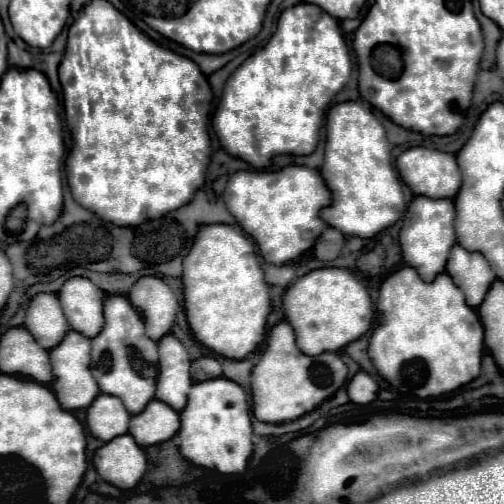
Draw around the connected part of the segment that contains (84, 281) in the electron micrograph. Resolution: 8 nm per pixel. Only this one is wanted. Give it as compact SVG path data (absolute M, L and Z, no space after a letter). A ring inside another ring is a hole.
M73 276L59 290L59 302L65 318L73 330L93 338L103 326L103 298L105 292L89 278Z

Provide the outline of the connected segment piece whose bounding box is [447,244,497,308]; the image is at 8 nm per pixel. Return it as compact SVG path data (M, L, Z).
M459 244L451 248L451 256L447 260L447 274L451 274L453 282L465 292L467 304L471 308L477 308L479 302L483 302L485 292L497 278L483 254L469 252Z

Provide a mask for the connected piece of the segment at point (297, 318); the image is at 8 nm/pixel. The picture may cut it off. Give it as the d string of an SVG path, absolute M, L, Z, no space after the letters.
M319 268L297 278L283 296L283 310L295 330L299 350L311 356L345 348L361 338L371 328L373 320L367 288L345 268Z

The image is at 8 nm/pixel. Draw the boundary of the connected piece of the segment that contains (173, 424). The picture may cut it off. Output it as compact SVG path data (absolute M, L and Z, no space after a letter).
M151 400L143 412L131 416L129 434L139 446L153 446L169 440L179 430L179 414L165 402Z

